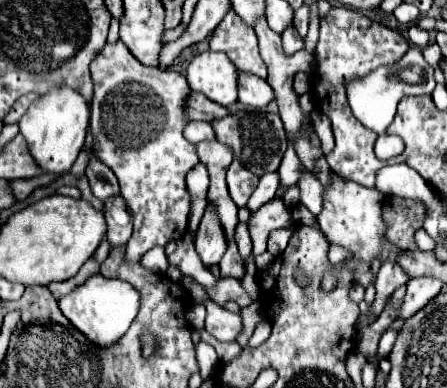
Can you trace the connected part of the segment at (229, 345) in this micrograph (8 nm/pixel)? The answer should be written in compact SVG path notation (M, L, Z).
M210 336L210 340L206 340L206 342L214 346L214 350L218 352L218 358L224 360L224 362L232 360L232 358L238 356L240 350L242 350L238 342L218 342L218 340L212 340L212 336Z

